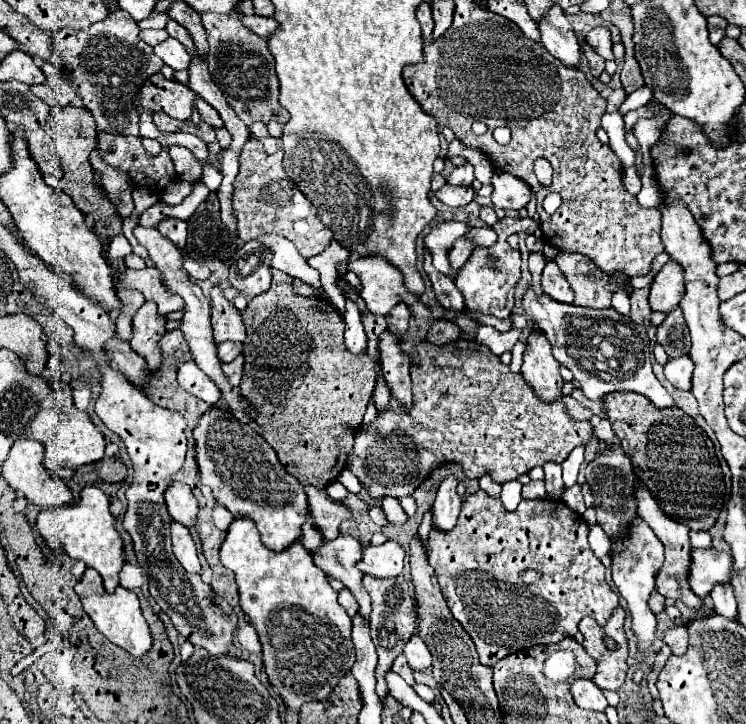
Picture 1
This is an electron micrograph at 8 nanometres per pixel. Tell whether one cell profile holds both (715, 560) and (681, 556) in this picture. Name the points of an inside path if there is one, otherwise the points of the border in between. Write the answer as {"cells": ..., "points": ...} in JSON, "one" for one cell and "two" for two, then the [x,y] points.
{"cells":"two","points":[[693,549],[693,565],[690,565],[689,576],[690,587],[694,590],[694,593],[697,593],[700,597],[703,598]]}

